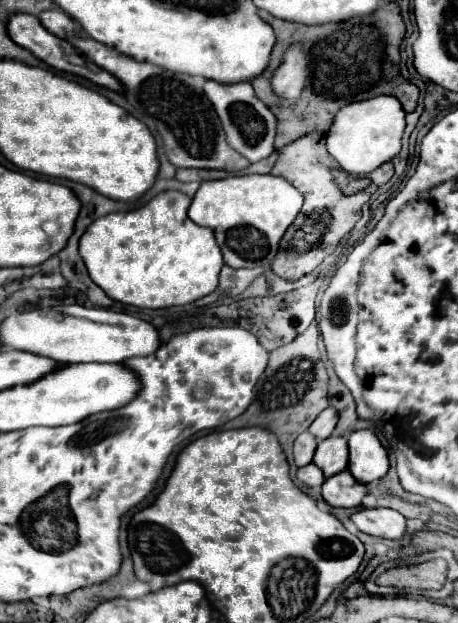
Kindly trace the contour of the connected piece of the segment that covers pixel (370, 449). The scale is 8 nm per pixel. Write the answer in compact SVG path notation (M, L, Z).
M359 430L349 436L349 472L361 484L381 480L389 470L389 458L379 438L371 430Z

